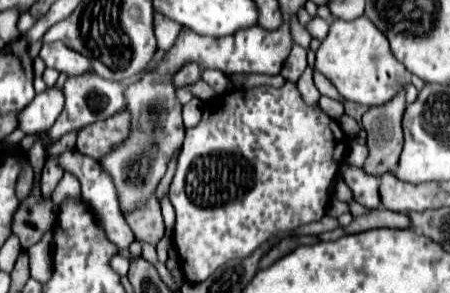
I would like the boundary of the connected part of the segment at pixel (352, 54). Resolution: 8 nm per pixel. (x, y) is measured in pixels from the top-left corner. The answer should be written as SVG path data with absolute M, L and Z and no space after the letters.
M358 17L352 21L334 19L328 35L322 39L316 51L314 67L330 79L344 99L368 107L390 101L404 85L408 85L406 67L390 53L386 35L382 35L382 31L374 27L368 17Z

